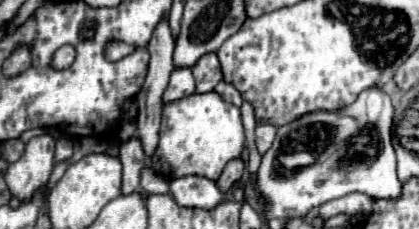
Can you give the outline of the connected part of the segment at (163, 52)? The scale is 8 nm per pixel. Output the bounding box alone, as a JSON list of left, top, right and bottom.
[136,19,174,157]

